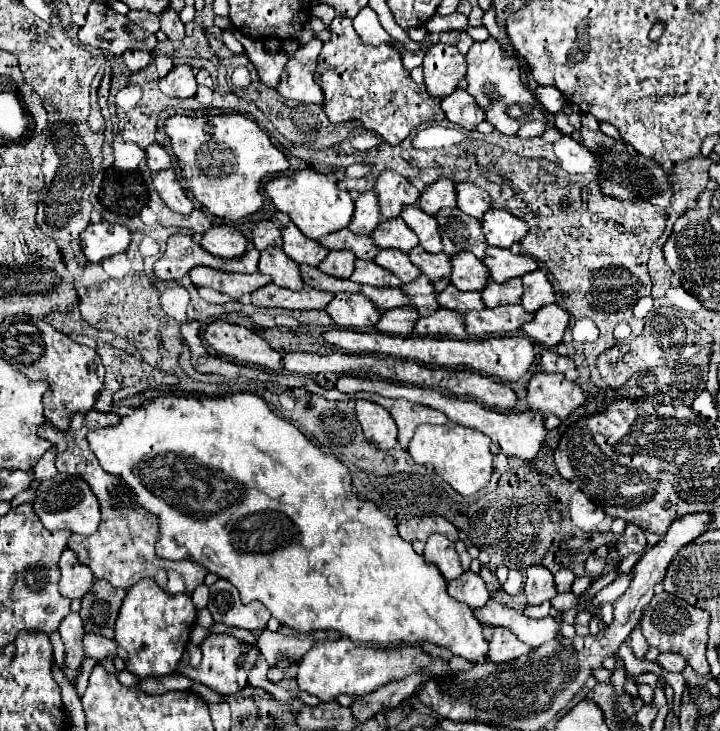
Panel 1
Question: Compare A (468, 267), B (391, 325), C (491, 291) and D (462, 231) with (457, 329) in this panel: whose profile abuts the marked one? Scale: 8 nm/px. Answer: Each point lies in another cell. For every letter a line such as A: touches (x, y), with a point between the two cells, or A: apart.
A: apart
B: touches (415, 324)
C: apart
D: apart

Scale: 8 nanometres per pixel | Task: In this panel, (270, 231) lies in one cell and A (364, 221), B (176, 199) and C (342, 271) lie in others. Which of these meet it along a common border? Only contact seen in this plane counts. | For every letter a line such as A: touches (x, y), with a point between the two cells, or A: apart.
A: apart
B: apart
C: apart

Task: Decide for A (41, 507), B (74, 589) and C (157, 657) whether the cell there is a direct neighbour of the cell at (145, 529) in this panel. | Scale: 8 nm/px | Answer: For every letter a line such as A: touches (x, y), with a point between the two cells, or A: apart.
A: touches (94, 495)
B: touches (80, 562)
C: touches (158, 585)

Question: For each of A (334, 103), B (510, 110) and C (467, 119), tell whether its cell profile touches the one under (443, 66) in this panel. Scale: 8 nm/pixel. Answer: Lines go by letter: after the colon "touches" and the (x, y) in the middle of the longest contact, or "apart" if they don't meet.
A: touches (428, 93)
B: touches (467, 65)
C: touches (449, 93)

